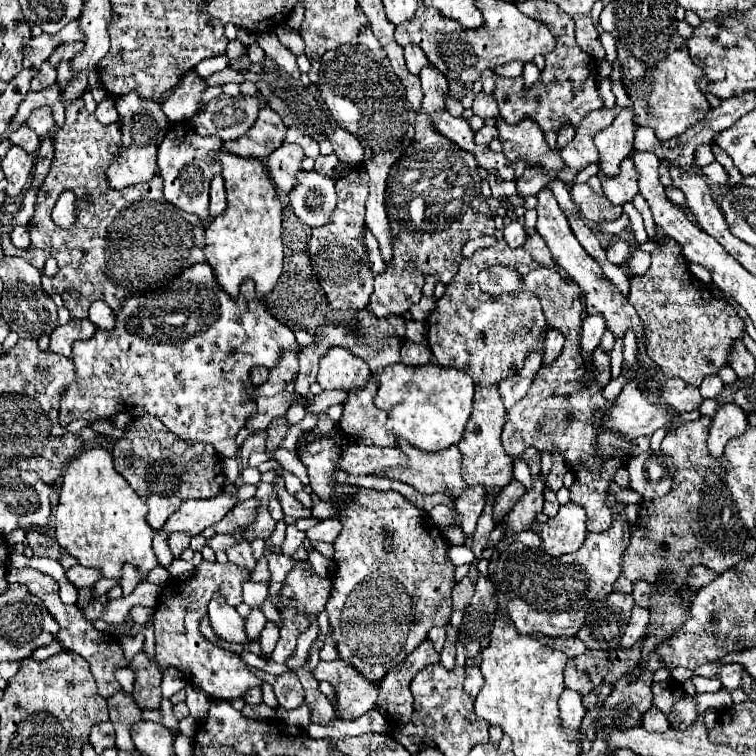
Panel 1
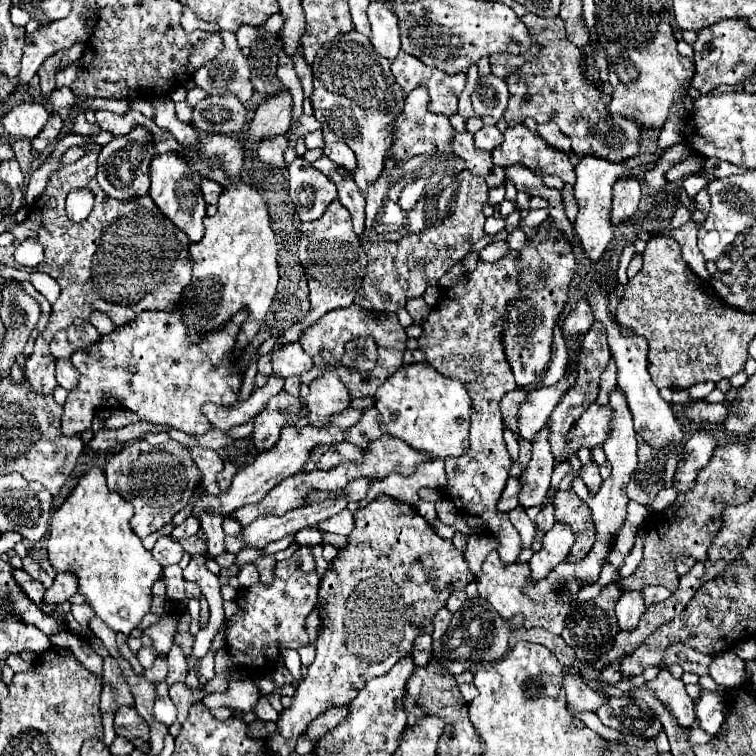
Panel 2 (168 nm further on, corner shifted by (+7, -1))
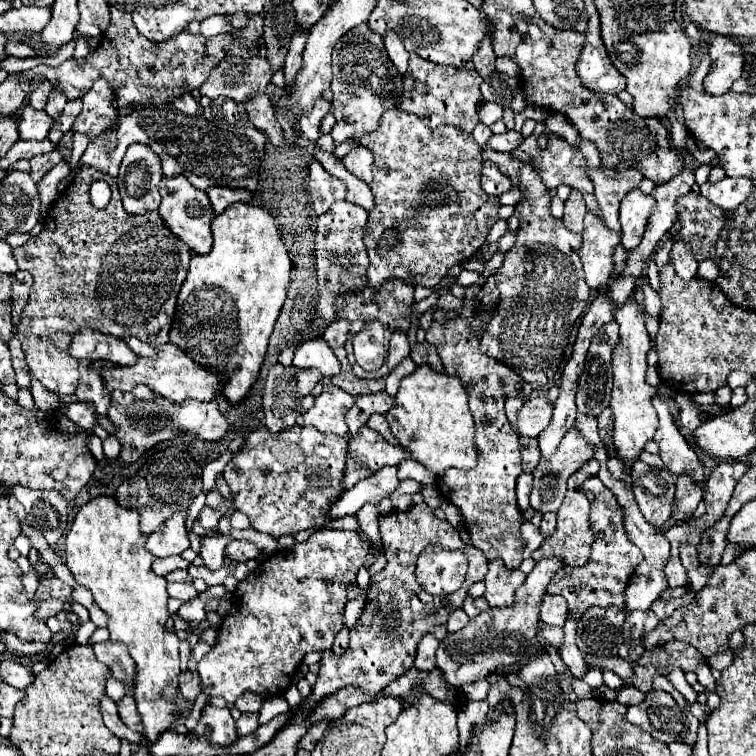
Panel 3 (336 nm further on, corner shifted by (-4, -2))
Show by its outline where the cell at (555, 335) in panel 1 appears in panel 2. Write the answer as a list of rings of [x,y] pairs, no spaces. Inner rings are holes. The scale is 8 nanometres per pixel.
[[[580,298],[578,304],[576,304],[576,308],[572,308],[572,310],[564,316],[560,332],[562,332],[564,338],[576,336],[576,334],[584,334],[584,332],[588,332],[588,328],[592,326],[592,322],[594,322],[594,318],[592,318],[590,306],[586,304],[584,298]]]

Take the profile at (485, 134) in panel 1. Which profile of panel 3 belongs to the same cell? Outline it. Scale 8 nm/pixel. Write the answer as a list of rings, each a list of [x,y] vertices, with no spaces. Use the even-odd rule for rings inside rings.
[[[505,131],[505,133],[501,133],[501,135],[493,135],[487,145],[489,145],[491,149],[495,149],[495,151],[511,153],[511,151],[515,151],[515,149],[519,147],[519,143],[523,143],[521,133],[517,133],[517,131]]]

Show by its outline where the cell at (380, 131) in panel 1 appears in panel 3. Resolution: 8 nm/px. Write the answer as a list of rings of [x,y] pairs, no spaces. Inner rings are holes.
[[[367,23],[345,33],[333,49],[333,113],[337,123],[333,125],[333,139],[359,139],[363,133],[377,127],[385,109],[397,107],[403,89],[403,77],[397,75],[395,65],[387,57],[383,37],[373,33]]]

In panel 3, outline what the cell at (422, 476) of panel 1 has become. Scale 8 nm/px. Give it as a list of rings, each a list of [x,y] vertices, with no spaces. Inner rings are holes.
[[[363,425],[363,429],[359,429],[355,437],[349,437],[347,473],[343,485],[345,489],[351,489],[355,483],[377,473],[381,467],[399,465],[407,457],[409,453],[405,449],[385,443],[383,437],[379,437],[379,433]]]

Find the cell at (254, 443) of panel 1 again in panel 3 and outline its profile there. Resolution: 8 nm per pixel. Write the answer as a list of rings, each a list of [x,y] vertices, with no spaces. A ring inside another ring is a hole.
[[[275,363],[269,369],[265,391],[263,391],[263,411],[265,411],[265,425],[271,433],[279,433],[285,429],[291,429],[295,425],[295,419],[301,415],[301,399],[313,391],[313,387],[323,379],[319,371],[313,369],[295,369],[293,365],[285,367],[281,363]]]

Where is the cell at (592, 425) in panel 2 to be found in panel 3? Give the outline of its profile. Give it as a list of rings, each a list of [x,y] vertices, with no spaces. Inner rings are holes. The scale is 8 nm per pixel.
[[[570,429],[563,437],[563,441],[559,443],[557,453],[547,457],[547,461],[543,461],[543,457],[541,457],[539,465],[533,469],[533,479],[535,479],[535,485],[533,485],[533,491],[531,491],[533,511],[539,511],[539,513],[553,511],[555,513],[563,503],[563,497],[565,497],[565,491],[567,491],[567,479],[579,467],[583,467],[589,459],[593,459],[593,449],[585,443],[585,439],[575,429]]]

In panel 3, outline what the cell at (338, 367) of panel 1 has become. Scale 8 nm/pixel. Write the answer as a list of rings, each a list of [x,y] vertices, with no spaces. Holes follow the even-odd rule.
[[[327,383],[323,393],[315,397],[315,405],[303,415],[305,425],[313,425],[321,433],[335,433],[335,435],[349,435],[345,425],[345,413],[353,405],[353,397],[343,389]]]

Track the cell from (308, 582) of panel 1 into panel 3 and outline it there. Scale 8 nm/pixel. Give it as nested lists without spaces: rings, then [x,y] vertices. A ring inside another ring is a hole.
[[[317,529],[307,541],[293,545],[291,549],[279,549],[269,559],[261,561],[233,591],[231,607],[217,629],[217,643],[197,663],[201,679],[201,691],[211,697],[223,697],[229,705],[235,703],[245,691],[257,693],[263,699],[275,697],[287,691],[297,673],[305,653],[327,651],[333,645],[335,635],[343,627],[343,607],[347,603],[347,589],[357,581],[357,571],[363,567],[369,553],[369,543],[357,535],[357,531]]]

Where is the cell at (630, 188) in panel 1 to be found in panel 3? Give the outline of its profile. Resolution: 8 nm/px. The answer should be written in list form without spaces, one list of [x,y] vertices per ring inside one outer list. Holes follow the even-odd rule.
[[[633,189],[625,195],[619,207],[619,221],[621,221],[621,241],[627,251],[633,251],[641,237],[645,223],[651,215],[651,207],[655,201],[649,195],[643,195],[639,189]]]

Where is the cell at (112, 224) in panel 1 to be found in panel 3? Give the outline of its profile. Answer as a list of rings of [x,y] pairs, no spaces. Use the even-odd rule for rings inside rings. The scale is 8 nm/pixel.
[[[91,167],[79,169],[73,183],[63,193],[59,193],[43,223],[45,229],[37,237],[29,239],[23,247],[13,249],[19,269],[31,271],[35,279],[31,285],[29,303],[23,309],[23,315],[19,317],[17,339],[21,343],[31,373],[41,381],[41,385],[59,395],[73,395],[79,383],[79,361],[69,355],[69,345],[71,337],[79,329],[91,327],[101,333],[109,333],[117,339],[137,337],[145,343],[149,343],[147,337],[151,335],[159,343],[169,341],[175,301],[183,279],[187,277],[191,249],[165,227],[157,211],[139,217],[127,215],[121,205],[115,181]],[[99,179],[107,181],[113,191],[113,197],[103,211],[95,209],[89,201],[89,187],[93,181]]]

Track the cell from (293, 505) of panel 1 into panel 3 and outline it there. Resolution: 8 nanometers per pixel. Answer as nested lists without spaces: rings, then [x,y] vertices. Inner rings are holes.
[[[411,459],[401,461],[401,465],[399,465],[399,477],[401,479],[415,479],[419,483],[435,483],[437,481],[437,477],[431,471],[423,469],[421,463],[415,463]]]

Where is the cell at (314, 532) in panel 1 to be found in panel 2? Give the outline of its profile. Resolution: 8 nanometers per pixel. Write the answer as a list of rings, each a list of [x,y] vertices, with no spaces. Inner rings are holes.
[[[344,510],[344,512],[324,520],[324,524],[318,524],[316,528],[322,533],[348,536],[354,528],[354,514],[350,510]]]

